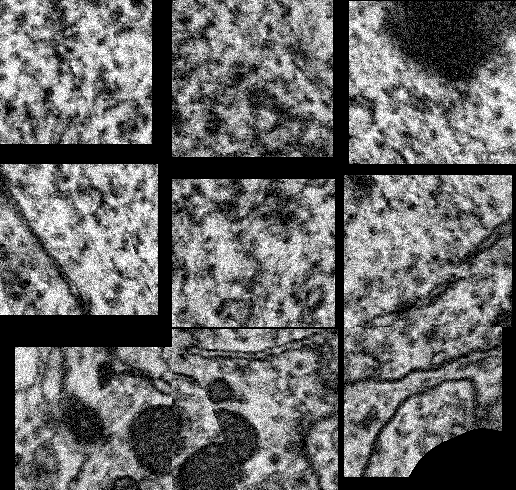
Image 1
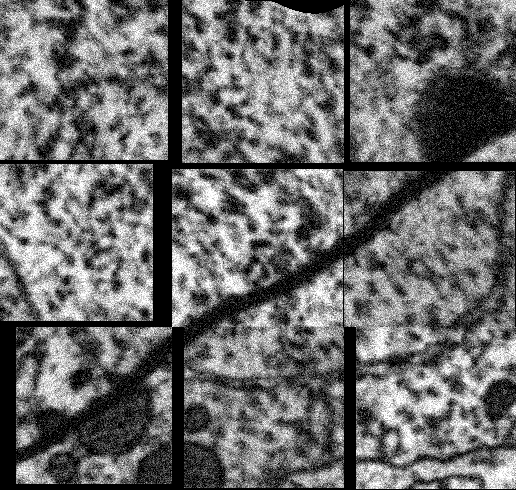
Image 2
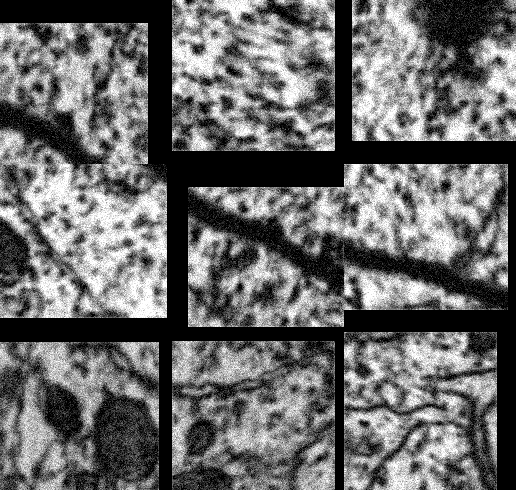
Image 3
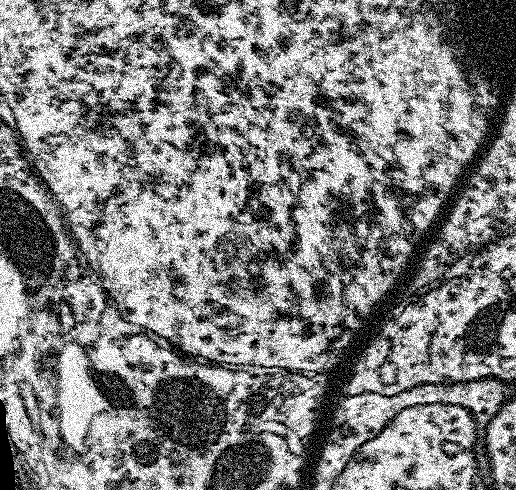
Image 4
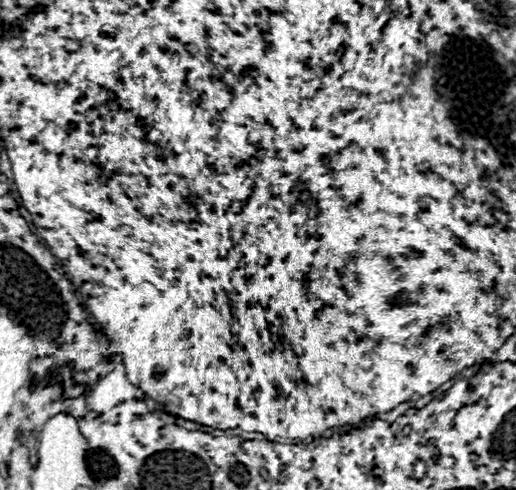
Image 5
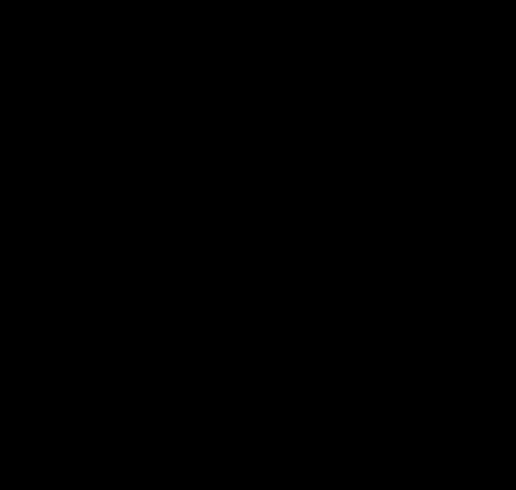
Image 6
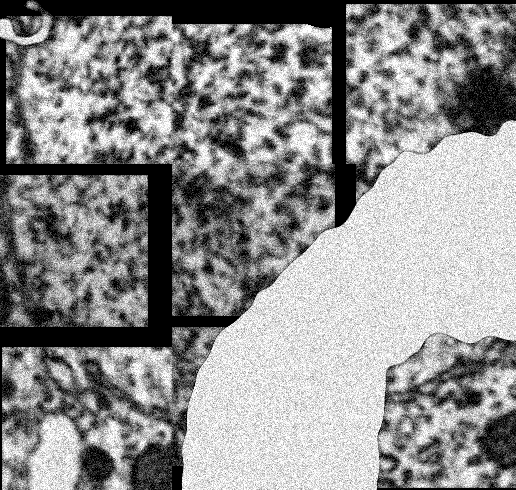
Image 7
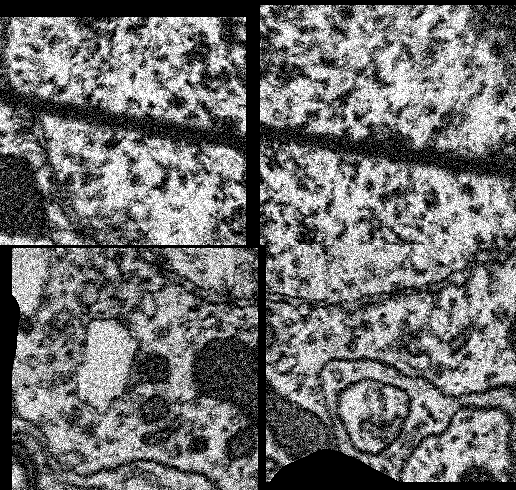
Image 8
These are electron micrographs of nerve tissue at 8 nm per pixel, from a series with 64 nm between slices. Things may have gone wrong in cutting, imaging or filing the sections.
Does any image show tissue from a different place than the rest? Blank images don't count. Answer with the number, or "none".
none

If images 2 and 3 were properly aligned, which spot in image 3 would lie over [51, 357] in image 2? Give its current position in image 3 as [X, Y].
[44, 291]

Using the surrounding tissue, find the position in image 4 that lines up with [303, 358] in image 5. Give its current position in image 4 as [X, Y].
[350, 303]

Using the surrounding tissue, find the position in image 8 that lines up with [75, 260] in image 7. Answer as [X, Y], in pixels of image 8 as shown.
[123, 164]

